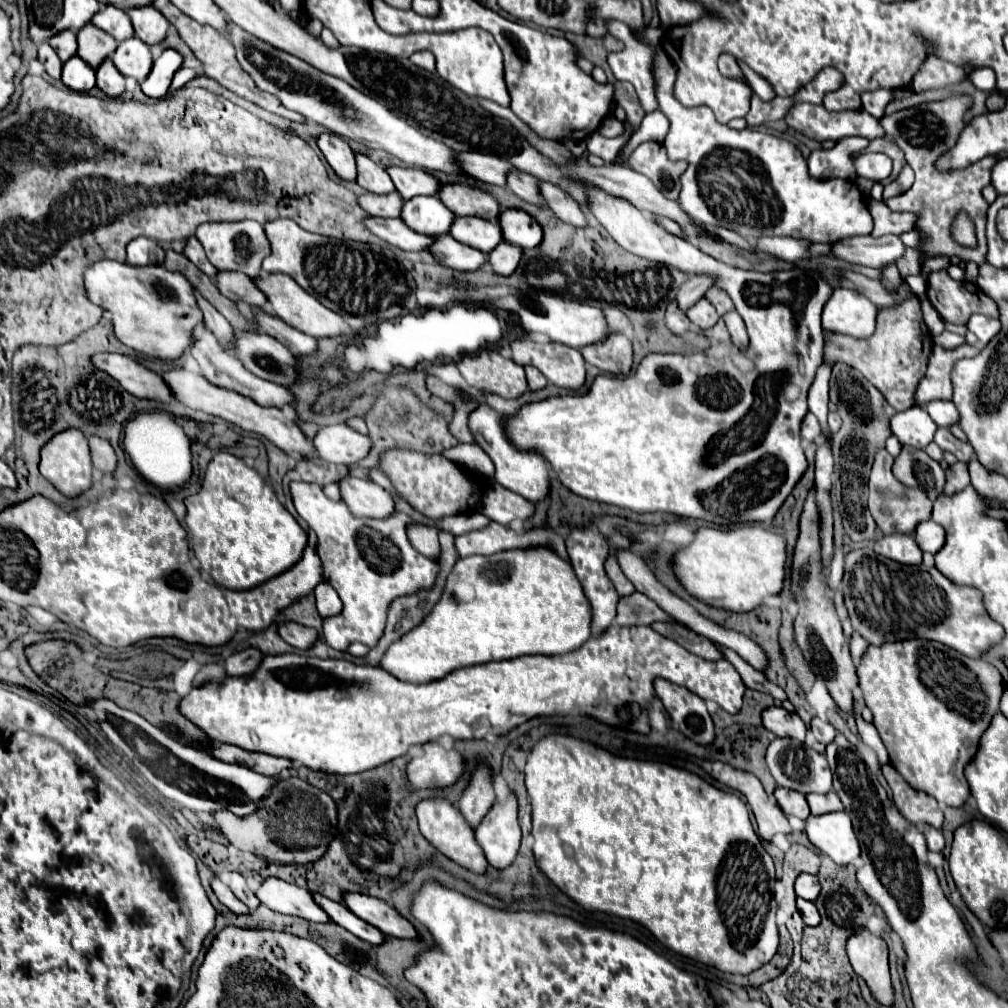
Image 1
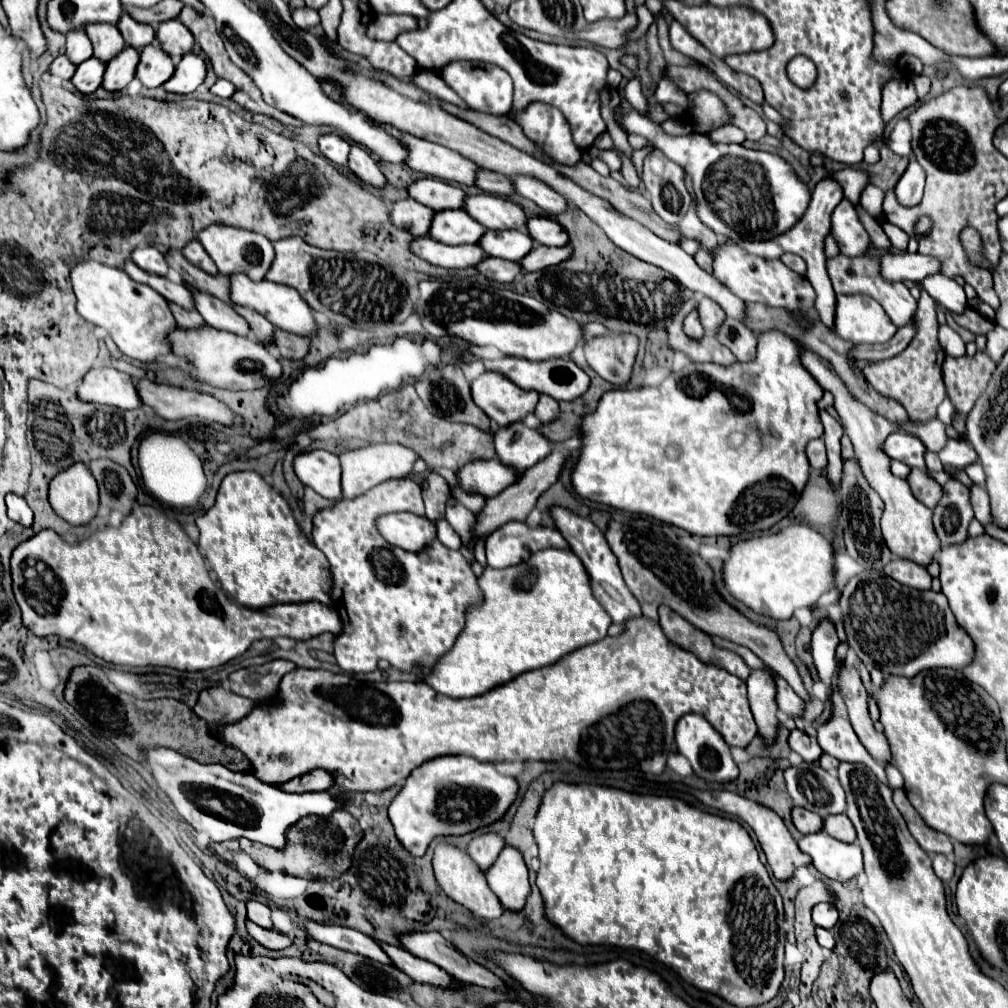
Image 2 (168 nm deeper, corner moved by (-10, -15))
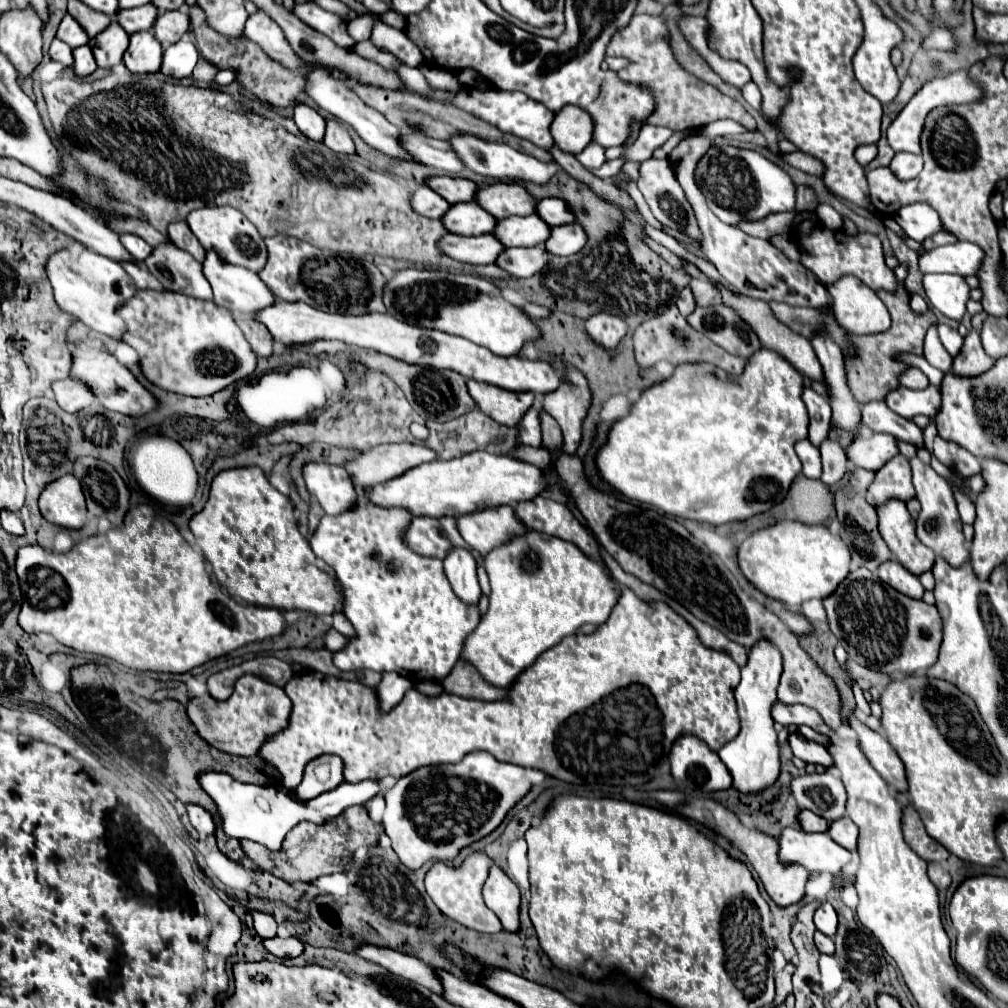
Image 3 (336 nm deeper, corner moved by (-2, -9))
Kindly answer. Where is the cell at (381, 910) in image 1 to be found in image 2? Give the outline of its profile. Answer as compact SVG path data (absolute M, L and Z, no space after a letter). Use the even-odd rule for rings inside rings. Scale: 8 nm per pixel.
M407 932L397 934L397 940L413 956L433 962L461 982L485 988L499 988L501 984L501 980L493 972L479 966L475 960L467 962L467 958L459 950L455 950L453 944L447 942L439 932Z

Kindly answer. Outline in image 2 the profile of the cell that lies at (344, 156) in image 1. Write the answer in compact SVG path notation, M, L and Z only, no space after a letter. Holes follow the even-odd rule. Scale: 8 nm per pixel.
M327 134L327 136L319 138L319 150L331 162L347 166L347 156L351 152L351 144L347 140L339 138L337 134Z

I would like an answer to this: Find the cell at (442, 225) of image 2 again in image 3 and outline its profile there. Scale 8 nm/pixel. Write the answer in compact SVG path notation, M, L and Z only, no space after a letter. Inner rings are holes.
M475 200L453 204L451 210L443 216L443 224L449 232L461 236L479 236L495 230L497 220L487 210L483 210Z

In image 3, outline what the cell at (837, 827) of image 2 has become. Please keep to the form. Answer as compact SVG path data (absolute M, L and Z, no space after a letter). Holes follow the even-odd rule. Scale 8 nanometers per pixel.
M843 816L841 820L835 820L829 828L829 836L843 848L855 852L857 850L857 840L859 840L859 830L851 822L851 818Z

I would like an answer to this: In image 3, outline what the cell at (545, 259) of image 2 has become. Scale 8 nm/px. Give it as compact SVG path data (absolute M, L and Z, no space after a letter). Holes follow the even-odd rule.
M573 222L567 226L555 226L551 230L549 240L545 242L545 248L553 256L571 256L579 252L585 244L587 244L587 232L583 230L583 226L579 226L579 222Z

